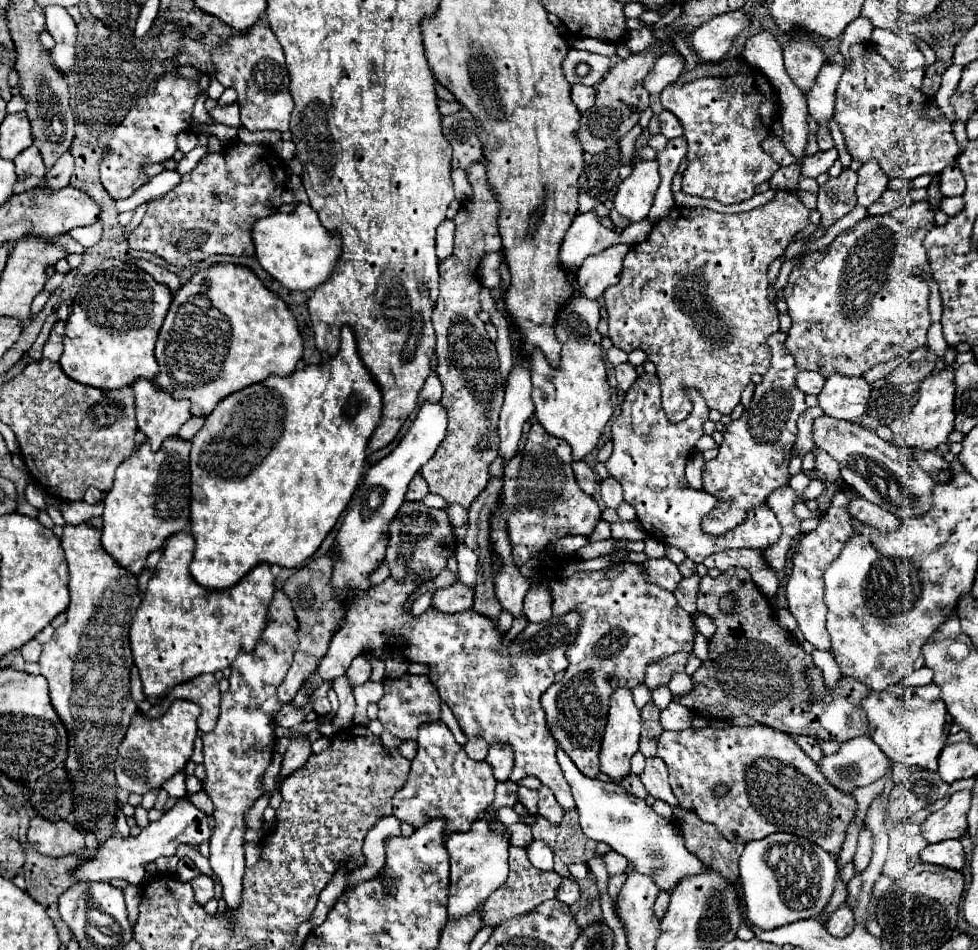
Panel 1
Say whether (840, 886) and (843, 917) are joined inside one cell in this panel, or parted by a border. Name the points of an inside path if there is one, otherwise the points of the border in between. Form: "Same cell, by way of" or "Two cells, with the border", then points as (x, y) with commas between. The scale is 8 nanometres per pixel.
Two cells, with the border (824, 925), (827, 923), (827, 921), (829, 921), (829, 917), (833, 915), (833, 911), (835, 911), (835, 909), (838, 909), (841, 903), (847, 901)

